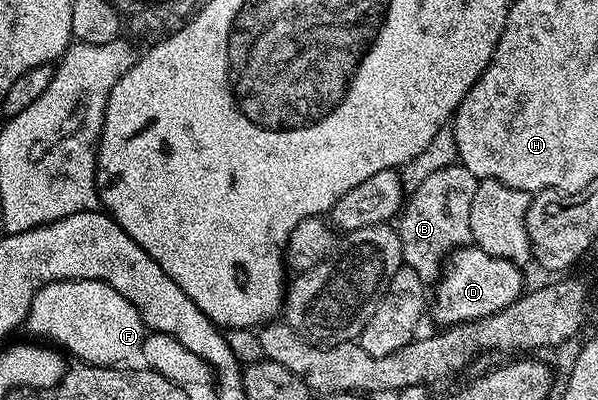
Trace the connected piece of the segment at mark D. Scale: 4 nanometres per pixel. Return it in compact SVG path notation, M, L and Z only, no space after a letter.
M475 244L453 250L434 286L435 319L445 327L450 327L457 322L473 322L502 312L525 293L524 274L520 270L523 269L517 263L490 256L490 252L482 252L482 248Z

